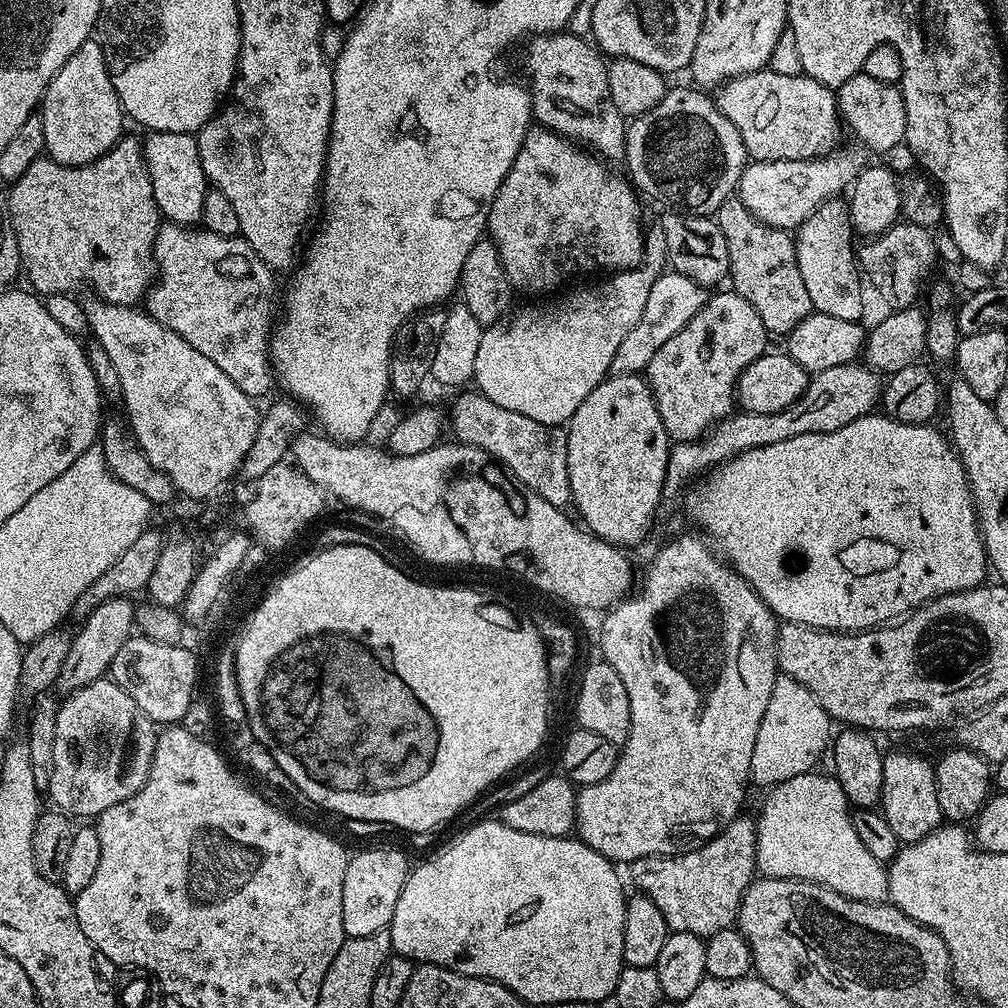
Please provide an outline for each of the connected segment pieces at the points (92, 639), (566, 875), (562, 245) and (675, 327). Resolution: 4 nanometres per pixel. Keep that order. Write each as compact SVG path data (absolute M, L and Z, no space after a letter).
M112 596L106 602L102 602L89 616L83 617L80 633L77 631L72 637L72 649L66 654L66 662L62 662L62 674L59 687L65 690L82 688L88 683L101 679L111 669L114 662L114 654L133 635L136 622L137 605L131 604L131 599L122 596Z
M500 819L484 820L473 828L468 828L449 848L441 850L437 856L424 860L409 871L406 882L402 886L402 894L398 898L398 906L394 906L394 918L390 925L392 934L392 951L397 956L404 956L417 965L437 964L443 968L454 970L463 976L473 976L483 980L492 980L506 990L514 993L525 1005L554 1003L594 1003L604 1002L616 990L620 972L626 967L622 954L622 938L624 937L624 902L626 891L620 885L620 876L616 873L617 865L607 860L598 850L586 846L578 838L563 836L543 836L542 834L522 834L522 830L510 830Z
M529 127L518 150L518 158L514 158L514 166L510 166L510 172L490 206L486 229L513 289L552 292L559 284L566 283L568 276L576 276L579 272L592 272L595 268L605 268L608 274L624 272L643 261L640 260L644 256L641 197L623 175L611 176L607 167L609 165L601 157L565 136L549 128Z
M665 272L665 276L657 275L653 279L646 306L642 306L642 318L634 322L630 334L626 334L618 350L614 350L611 371L617 376L631 372L643 373L650 358L654 358L654 354L658 354L658 350L662 350L662 346L666 346L666 342L670 342L670 338L674 338L674 334L678 334L678 330L682 330L682 326L686 326L686 322L690 322L690 318L694 318L694 314L698 314L698 310L702 310L708 301L710 292L707 287L677 272Z

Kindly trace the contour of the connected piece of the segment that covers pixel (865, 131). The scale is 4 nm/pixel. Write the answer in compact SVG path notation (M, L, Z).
M863 70L856 72L836 92L836 102L840 105L842 124L852 131L852 136L864 148L872 152L888 152L901 147L906 134L906 106L904 93L895 84L878 82Z

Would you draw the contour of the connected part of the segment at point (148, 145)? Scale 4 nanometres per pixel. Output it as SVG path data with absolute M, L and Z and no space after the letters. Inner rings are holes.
M149 131L143 137L144 161L150 174L150 186L154 186L154 202L160 208L165 221L185 226L196 226L202 221L202 206L210 191L208 175L202 170L202 158L198 154L198 142L190 132Z

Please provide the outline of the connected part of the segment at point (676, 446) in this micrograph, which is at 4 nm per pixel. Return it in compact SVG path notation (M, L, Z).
M860 362L843 364L842 366L830 366L830 370L822 370L821 372L815 373L809 379L806 390L801 396L786 410L778 410L778 414L754 414L753 412L740 410L726 417L725 420L720 421L715 428L701 436L698 440L673 443L668 453L668 469L666 470L666 478L664 479L665 497L671 498L671 496L676 495L679 497L697 479L695 476L699 472L702 472L701 474L707 473L709 470L715 468L717 464L722 464L725 460L731 460L739 452L745 452L758 446L768 446L770 442L782 442L786 438L794 438L798 434L833 432L850 422L854 422L858 418L869 415L875 409L872 407L875 404L877 407L881 403L881 400L881 373Z

